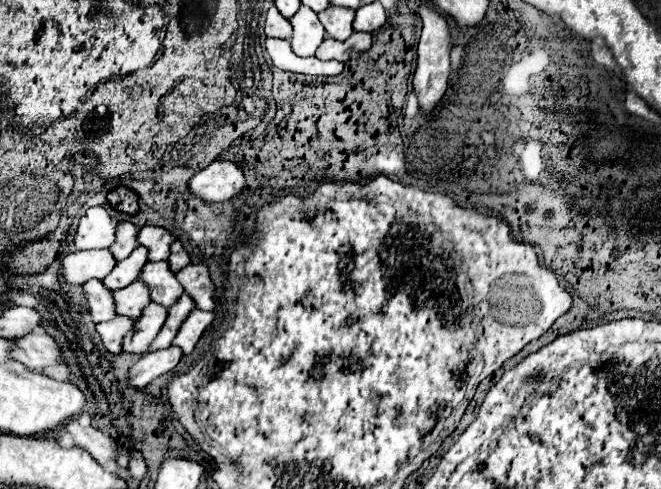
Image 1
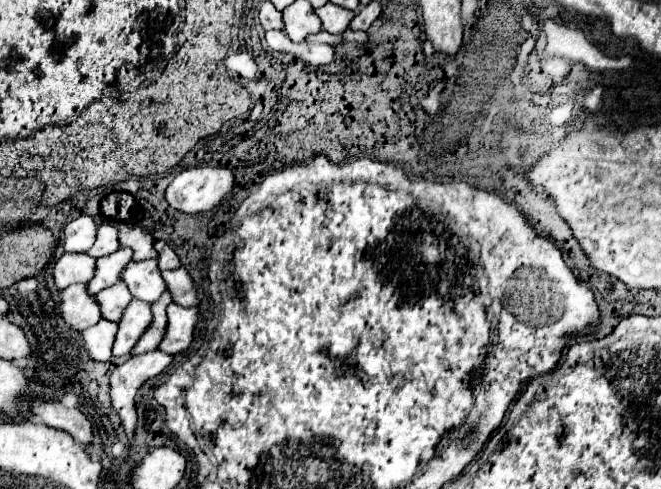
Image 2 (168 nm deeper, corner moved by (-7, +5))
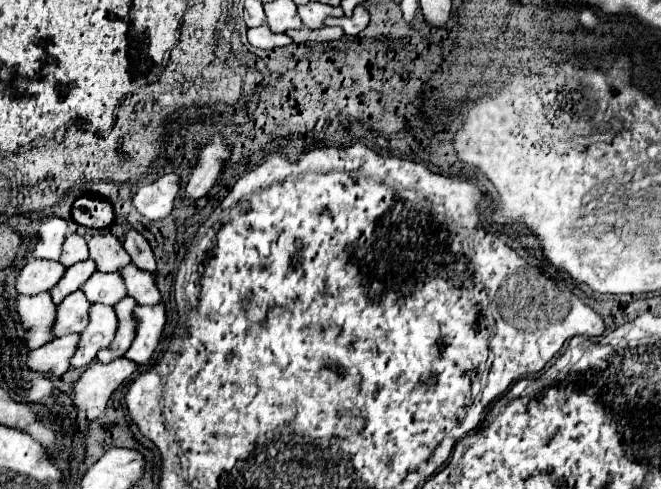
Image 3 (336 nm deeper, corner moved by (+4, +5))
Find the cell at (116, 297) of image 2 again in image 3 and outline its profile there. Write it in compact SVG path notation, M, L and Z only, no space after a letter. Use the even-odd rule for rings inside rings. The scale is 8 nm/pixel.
M76 290L70 296L66 296L56 310L56 324L54 324L56 336L82 332L88 326L88 312L90 304L88 300L84 300L84 292Z

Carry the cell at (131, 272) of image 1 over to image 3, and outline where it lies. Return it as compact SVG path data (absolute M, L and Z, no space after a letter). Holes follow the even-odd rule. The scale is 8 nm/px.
M84 260L84 262L78 262L74 266L70 266L64 274L64 278L52 288L52 298L56 304L60 304L60 300L64 300L68 294L76 292L84 280L88 280L88 276L92 276L96 272L96 264L92 264L92 260Z

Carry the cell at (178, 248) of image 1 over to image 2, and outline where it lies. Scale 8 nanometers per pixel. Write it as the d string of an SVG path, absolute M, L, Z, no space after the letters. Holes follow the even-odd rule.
M155 242L153 244L153 248L157 250L157 262L159 262L159 270L175 270L175 268L179 268L181 266L181 262L179 262L179 258L177 258L177 254L173 252L173 248L167 244L167 242Z

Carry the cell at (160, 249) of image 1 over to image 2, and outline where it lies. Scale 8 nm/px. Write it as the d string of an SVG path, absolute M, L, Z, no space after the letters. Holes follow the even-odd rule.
M119 224L119 244L121 248L131 248L133 262L139 260L149 260L155 258L155 248L151 248L151 244L155 242L155 238L141 226L129 226L129 224Z

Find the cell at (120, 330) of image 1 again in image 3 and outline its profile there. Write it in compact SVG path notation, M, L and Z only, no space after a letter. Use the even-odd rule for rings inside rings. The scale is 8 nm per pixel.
M78 332L56 338L28 354L28 368L36 372L50 372L54 376L62 376L70 368L70 358L74 356L78 344L80 344Z

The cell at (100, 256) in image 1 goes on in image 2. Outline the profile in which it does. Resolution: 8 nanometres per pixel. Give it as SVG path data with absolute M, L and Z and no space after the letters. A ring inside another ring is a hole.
M63 254L55 260L53 266L53 280L57 290L67 288L75 282L87 282L93 276L95 258L87 254Z

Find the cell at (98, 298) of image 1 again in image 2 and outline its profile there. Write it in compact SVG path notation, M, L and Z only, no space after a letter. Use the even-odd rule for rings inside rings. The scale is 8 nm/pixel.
M71 284L59 294L59 316L71 330L85 330L99 322L99 308L85 290L85 284Z

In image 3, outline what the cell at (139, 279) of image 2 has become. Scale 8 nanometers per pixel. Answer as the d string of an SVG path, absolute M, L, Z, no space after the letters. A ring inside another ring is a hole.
M94 272L82 290L92 304L116 304L128 294L124 288L124 278L118 272Z

